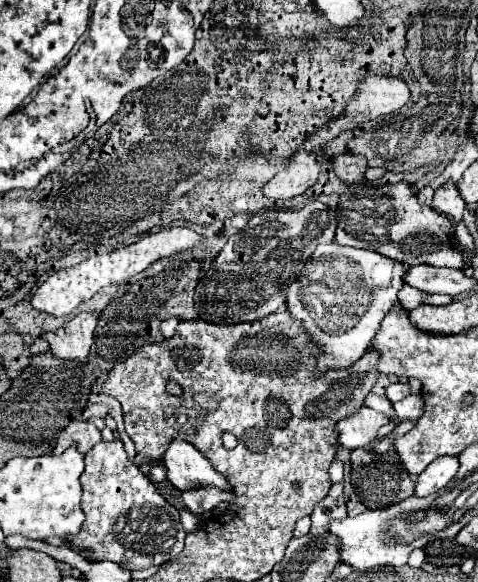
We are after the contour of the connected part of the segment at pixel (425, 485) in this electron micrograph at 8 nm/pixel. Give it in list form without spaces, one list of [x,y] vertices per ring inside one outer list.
[[[441,456],[433,460],[419,476],[417,476],[417,486],[415,494],[417,496],[429,496],[441,490],[455,474],[457,474],[457,456]]]

